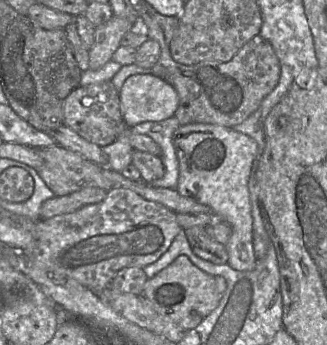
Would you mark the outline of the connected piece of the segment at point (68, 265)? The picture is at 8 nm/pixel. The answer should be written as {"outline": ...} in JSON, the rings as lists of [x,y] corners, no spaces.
{"outline":[[[113,187],[97,204],[38,220],[34,239],[23,253],[48,274],[72,278],[92,292],[100,293],[109,287],[119,270],[145,268],[157,261],[182,230],[176,213],[164,205],[146,200],[129,189]]]}

